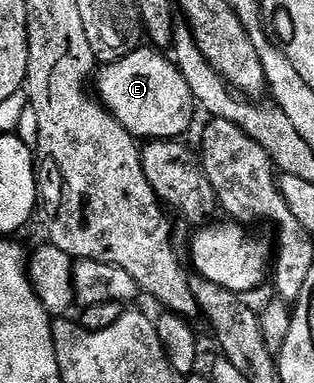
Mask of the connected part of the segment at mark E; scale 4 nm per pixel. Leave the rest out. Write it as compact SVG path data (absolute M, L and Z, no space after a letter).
M140 46L134 52L130 52L125 58L121 58L112 64L104 64L98 69L93 84L99 87L98 99L108 112L112 112L125 130L129 130L136 138L152 138L154 140L173 140L183 138L183 135L191 128L191 119L197 113L197 105L193 94L189 90L189 82L181 74L181 70L175 65L174 59L167 60L162 51L151 46Z

